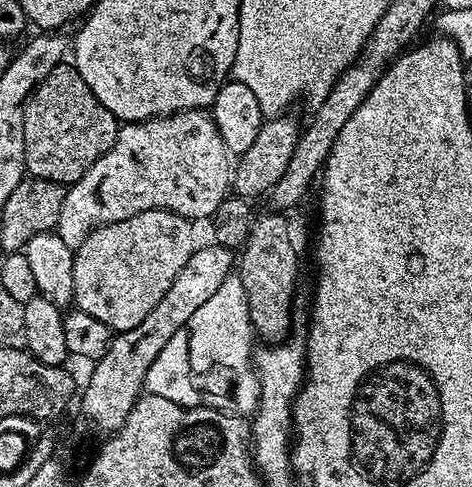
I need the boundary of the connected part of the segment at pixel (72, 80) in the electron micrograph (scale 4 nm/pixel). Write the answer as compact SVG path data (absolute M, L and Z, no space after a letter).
M64 61L40 81L38 88L26 100L24 109L24 161L26 175L69 185L80 181L118 136L120 121L88 89L88 81L80 77L73 62Z

